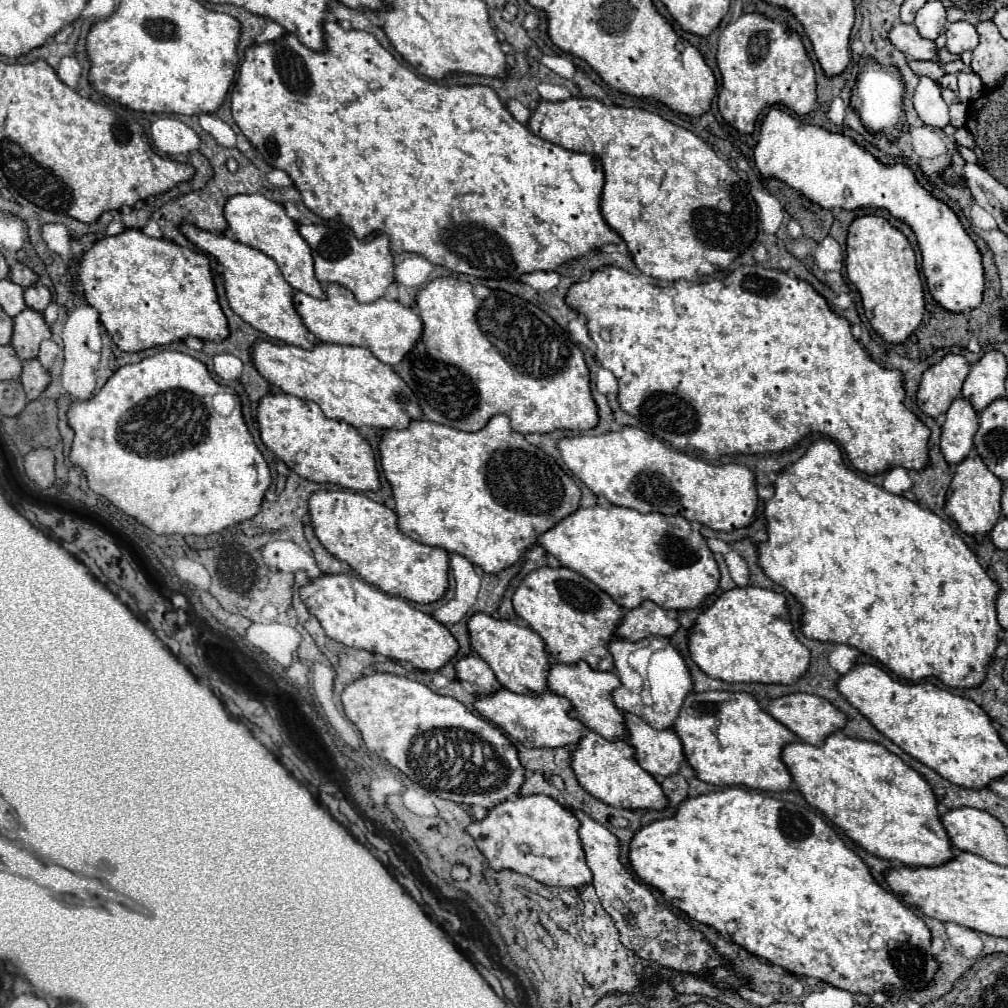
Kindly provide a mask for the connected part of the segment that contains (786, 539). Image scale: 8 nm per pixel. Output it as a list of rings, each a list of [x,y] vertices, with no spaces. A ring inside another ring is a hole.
[[[819,439],[815,441],[807,453],[793,465],[789,465],[775,481],[775,495],[765,503],[765,515],[767,515],[767,543],[759,545],[759,565],[767,573],[769,579],[785,587],[795,599],[803,605],[803,635],[807,639],[819,639],[829,643],[845,643],[851,647],[857,647],[865,655],[871,655],[873,659],[881,661],[887,669],[891,669],[901,679],[925,679],[925,677],[937,677],[949,687],[967,689],[967,687],[979,687],[983,685],[989,665],[995,657],[995,649],[999,645],[999,633],[1001,625],[997,621],[997,595],[999,585],[987,575],[987,571],[977,561],[975,553],[965,545],[965,541],[951,529],[947,521],[937,517],[933,511],[921,507],[917,501],[911,501],[903,495],[893,495],[885,491],[883,487],[877,487],[865,479],[861,479],[855,471],[851,471],[843,459],[841,451],[833,441]]]

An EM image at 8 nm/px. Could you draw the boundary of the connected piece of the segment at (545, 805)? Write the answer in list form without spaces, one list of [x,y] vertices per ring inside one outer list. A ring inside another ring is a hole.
[[[517,795],[495,805],[485,819],[473,821],[467,831],[493,869],[513,869],[545,885],[581,889],[593,883],[593,875],[585,863],[585,853],[577,835],[579,827],[579,819],[555,799],[547,795]]]

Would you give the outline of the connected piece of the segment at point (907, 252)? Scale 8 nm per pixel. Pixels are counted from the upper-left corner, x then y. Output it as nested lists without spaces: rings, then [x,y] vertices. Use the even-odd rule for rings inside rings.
[[[861,215],[853,219],[847,233],[845,269],[861,293],[865,317],[871,327],[889,343],[903,343],[921,323],[925,311],[923,285],[917,271],[917,259],[907,237],[879,215]]]

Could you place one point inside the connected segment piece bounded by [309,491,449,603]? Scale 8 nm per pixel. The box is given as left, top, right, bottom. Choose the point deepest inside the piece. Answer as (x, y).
(364, 534)

